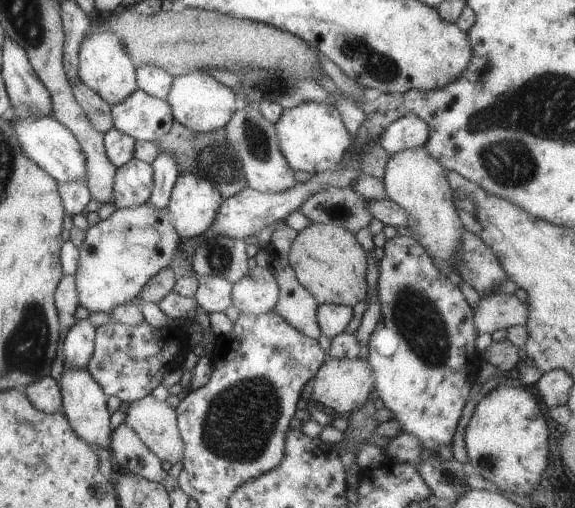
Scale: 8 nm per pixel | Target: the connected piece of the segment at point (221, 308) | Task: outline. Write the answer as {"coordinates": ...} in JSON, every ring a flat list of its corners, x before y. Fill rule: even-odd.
{"coordinates":[[199,275,199,286,197,286,194,298,209,315,215,312,225,312,233,304,231,300,233,285,224,278]]}

